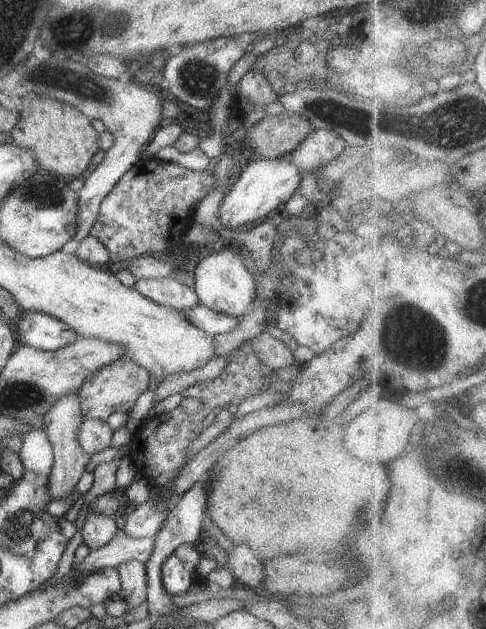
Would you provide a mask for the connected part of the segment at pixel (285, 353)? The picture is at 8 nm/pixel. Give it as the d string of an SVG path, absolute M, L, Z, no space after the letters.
M267 332L257 335L249 342L257 356L274 371L279 370L279 368L284 370L286 366L291 366L295 362L293 352L285 343Z

